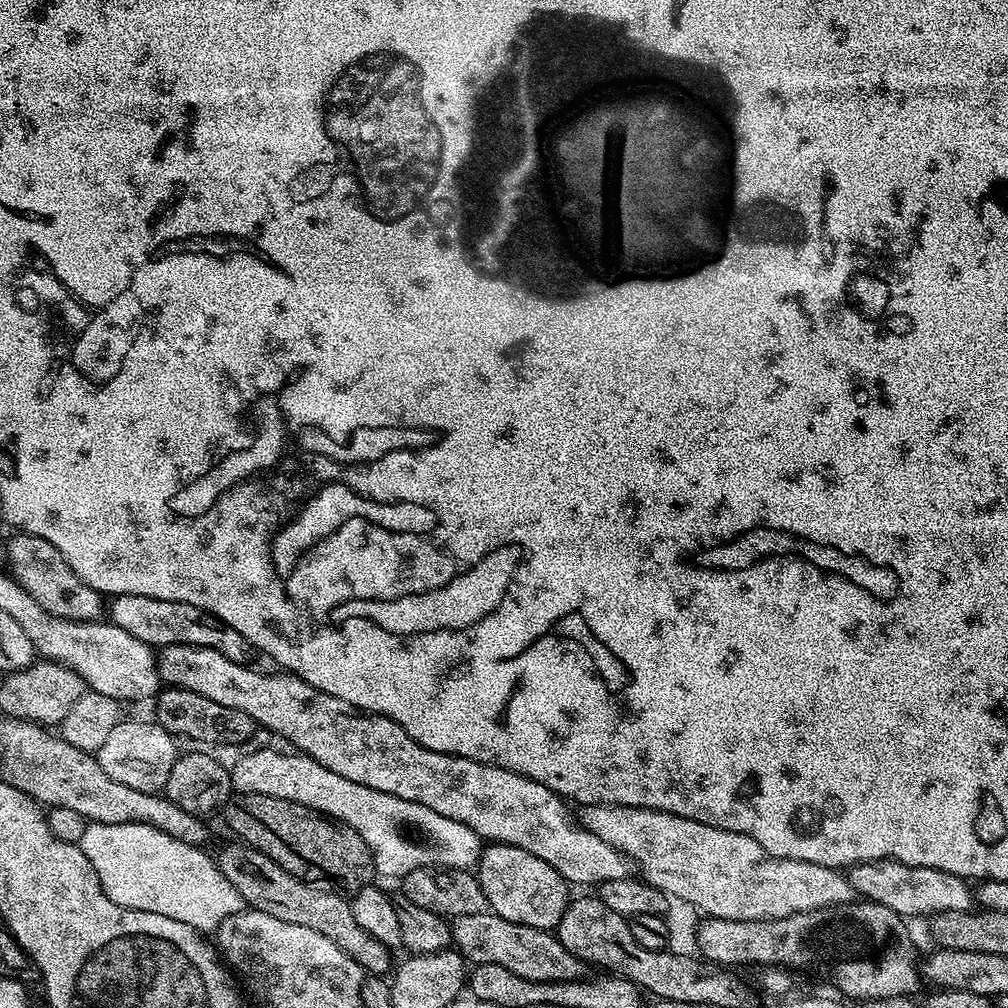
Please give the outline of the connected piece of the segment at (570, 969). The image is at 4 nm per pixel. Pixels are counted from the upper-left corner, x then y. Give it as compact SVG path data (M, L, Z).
M491 910L457 916L451 921L450 927L455 951L473 965L506 966L506 970L518 974L518 978L530 978L534 982L543 984L585 979L584 961L570 954L570 950L566 950L566 946L562 946L560 939L547 928L506 922L506 918L497 916Z

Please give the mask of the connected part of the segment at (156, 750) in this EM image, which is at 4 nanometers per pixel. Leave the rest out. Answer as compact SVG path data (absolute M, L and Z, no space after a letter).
M121 719L94 755L102 770L106 770L114 782L122 782L122 786L131 786L134 790L159 793L170 778L170 766L174 766L176 761L177 741L162 725L148 720Z

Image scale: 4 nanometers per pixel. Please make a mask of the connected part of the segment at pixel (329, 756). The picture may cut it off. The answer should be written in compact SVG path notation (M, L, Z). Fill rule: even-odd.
M171 644L159 649L158 663L160 678L165 685L185 688L194 694L202 694L202 698L210 698L210 702L218 702L221 706L230 706L230 710L242 710L242 714L250 714L250 718L261 729L269 728L277 732L282 739L293 744L291 747L297 753L314 758L328 770L334 770L334 774L350 778L350 782L394 794L403 800L418 802L434 810L434 814L442 814L442 818L454 818L454 822L470 826L470 830L480 835L481 841L518 846L518 850L526 850L526 854L534 854L534 858L542 858L542 862L554 866L554 870L558 870L558 874L562 874L569 885L599 886L607 880L633 875L633 865L616 852L614 846L602 842L598 834L580 827L573 813L572 816L568 813L569 805L564 797L522 774L501 768L498 764L483 764L470 758L430 750L416 742L410 734L406 734L406 730L402 730L402 726L398 726L398 722L390 718L379 716L376 712L361 712L351 708L342 702L342 698L334 698L334 694L326 694L310 686L310 682L283 670L255 672L252 666L230 662L230 658L218 654L218 650L210 650L206 646Z

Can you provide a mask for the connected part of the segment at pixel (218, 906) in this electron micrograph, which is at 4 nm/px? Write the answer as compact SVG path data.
M89 823L79 845L82 854L90 858L90 866L94 866L94 874L98 874L102 890L108 895L110 902L123 908L142 910L150 914L166 914L166 918L186 922L186 926L195 928L201 934L215 933L216 927L226 918L245 911L243 897L228 881L226 874L222 874L211 855L208 857L197 845L178 842L178 838L162 834L162 830L154 830L154 826Z

